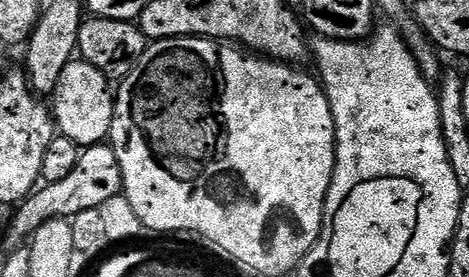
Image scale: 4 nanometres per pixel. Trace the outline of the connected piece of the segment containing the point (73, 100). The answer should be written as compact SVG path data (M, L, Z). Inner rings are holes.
M74 58L66 70L62 70L62 78L58 78L56 91L50 97L50 107L59 135L70 138L81 149L105 143L109 139L116 109L114 88L108 77L84 60Z

